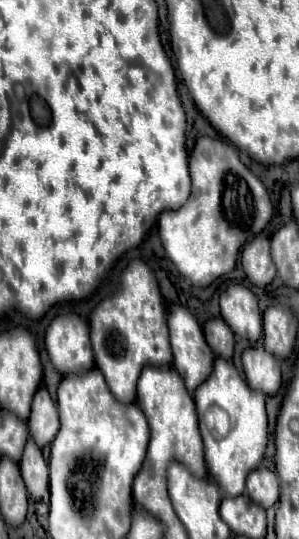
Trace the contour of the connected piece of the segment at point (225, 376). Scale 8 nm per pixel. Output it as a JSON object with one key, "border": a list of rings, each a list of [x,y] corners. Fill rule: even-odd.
{"border":[[[217,356],[213,360],[211,374],[195,390],[195,404],[197,404],[197,416],[199,416],[203,448],[205,448],[205,464],[209,474],[213,476],[213,480],[217,480],[225,496],[243,494],[247,474],[259,466],[267,448],[269,430],[267,430],[267,414],[265,414],[265,396],[261,392],[255,392],[247,384],[247,380],[235,368],[233,360]],[[211,406],[219,406],[231,418],[231,430],[221,438],[215,438],[203,420],[205,412]]]}

